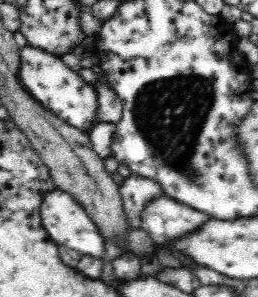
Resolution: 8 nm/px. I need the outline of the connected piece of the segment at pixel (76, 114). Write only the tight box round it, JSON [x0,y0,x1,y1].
[18,45,101,133]

